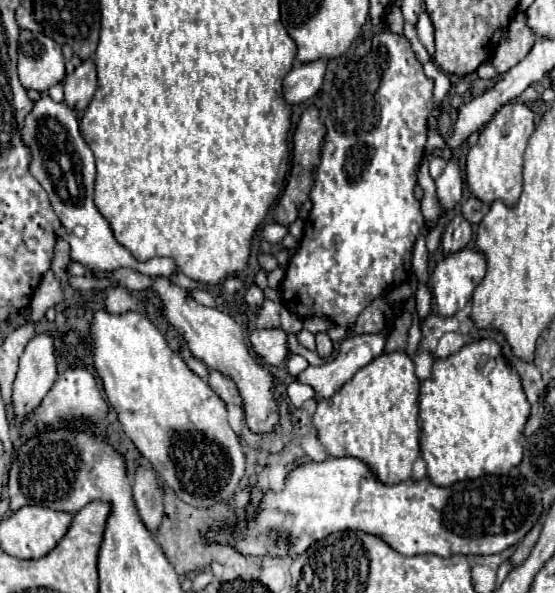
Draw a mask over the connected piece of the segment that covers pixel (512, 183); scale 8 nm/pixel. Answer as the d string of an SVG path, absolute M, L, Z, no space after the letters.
M506 103L502 105L488 127L480 133L480 139L470 147L466 155L466 183L476 199L492 203L500 199L508 207L514 207L522 193L522 161L526 143L534 131L534 111L524 103Z

